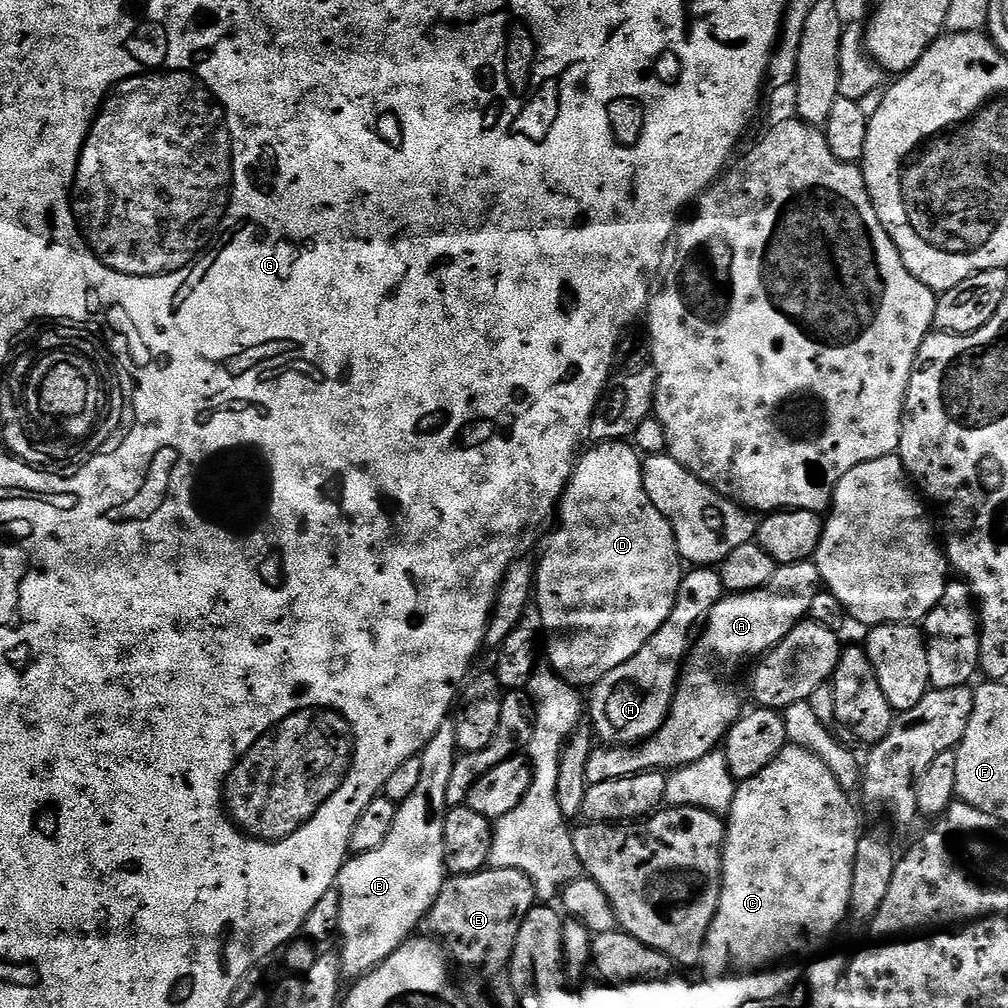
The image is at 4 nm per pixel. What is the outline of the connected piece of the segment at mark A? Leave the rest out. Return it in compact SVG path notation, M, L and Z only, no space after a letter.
M803 560L793 564L781 564L777 567L774 578L766 586L762 586L753 592L738 592L735 594L725 594L718 603L708 611L704 628L704 648L712 656L717 656L724 664L740 664L743 660L759 658L764 653L781 644L794 630L797 624L807 617L810 610L810 602L814 594L821 591L822 581L820 572L816 569L812 560Z

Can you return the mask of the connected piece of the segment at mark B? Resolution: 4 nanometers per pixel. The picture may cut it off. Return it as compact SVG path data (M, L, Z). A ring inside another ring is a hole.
M445 722L430 738L430 742L420 753L422 775L418 786L410 798L399 801L394 826L390 826L390 834L386 834L386 842L378 846L378 850L370 850L361 856L353 855L344 861L340 872L338 891L340 893L340 948L338 955L340 967L345 977L359 978L373 972L377 966L398 946L402 946L417 931L416 928L425 923L428 911L438 898L446 879L444 866L444 814L450 805L446 802L446 785L450 782L450 774L454 770L454 762L458 755L456 746L455 723Z

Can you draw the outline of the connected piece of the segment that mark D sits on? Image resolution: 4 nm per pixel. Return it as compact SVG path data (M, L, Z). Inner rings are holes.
M600 442L588 453L581 455L577 459L576 467L572 469L572 476L568 479L568 484L564 487L564 495L560 498L558 505L558 517L560 516L560 525L556 528L556 533L552 536L552 541L548 544L548 549L544 552L544 557L534 568L534 604L540 607L540 620L544 623L544 632L548 635L548 656L547 663L552 665L555 672L560 673L564 680L569 680L577 686L595 685L597 680L601 680L610 670L622 666L650 638L660 629L662 622L670 618L670 610L674 610L674 602L678 598L678 586L682 582L686 571L685 561L680 559L680 551L674 538L674 530L670 526L668 519L661 514L658 506L650 502L650 494L646 494L644 489L644 466L642 456L631 443L628 442Z

